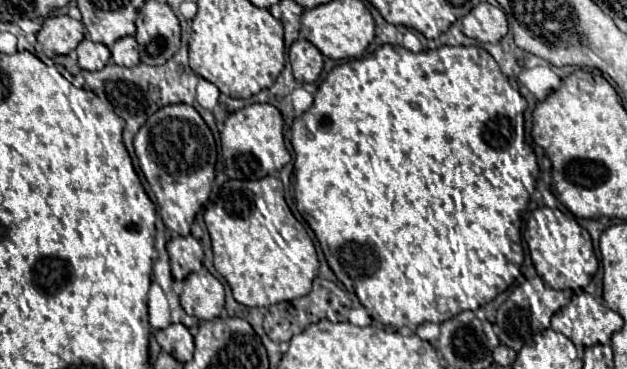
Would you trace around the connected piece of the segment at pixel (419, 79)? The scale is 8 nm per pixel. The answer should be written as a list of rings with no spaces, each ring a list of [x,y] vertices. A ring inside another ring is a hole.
[[[380,46],[368,58],[358,60],[352,58],[332,68],[326,80],[318,86],[310,110],[294,120],[291,137],[295,159],[290,192],[292,200],[298,206],[302,218],[314,230],[324,250],[326,262],[336,274],[336,278],[346,286],[346,290],[354,294],[358,288],[358,300],[376,322],[396,328],[400,326],[414,328],[422,322],[440,324],[446,320],[448,310],[476,311],[490,300],[494,300],[521,275],[520,267],[507,259],[524,260],[524,251],[520,244],[522,235],[520,214],[526,210],[530,202],[530,194],[525,185],[529,186],[530,182],[535,186],[534,172],[538,172],[536,156],[524,140],[524,118],[522,118],[524,108],[526,100],[510,86],[508,76],[500,72],[496,60],[480,46],[442,46],[438,50],[422,50],[418,54],[402,46]]]

